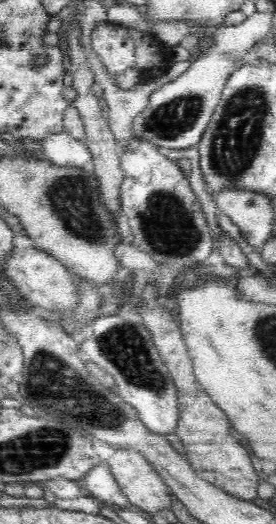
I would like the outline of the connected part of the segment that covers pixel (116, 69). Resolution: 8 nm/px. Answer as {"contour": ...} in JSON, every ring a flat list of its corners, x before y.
{"contour":[[101,23,91,33,91,49,105,66,107,74,119,77,133,65,133,47,127,29,120,24]]}

